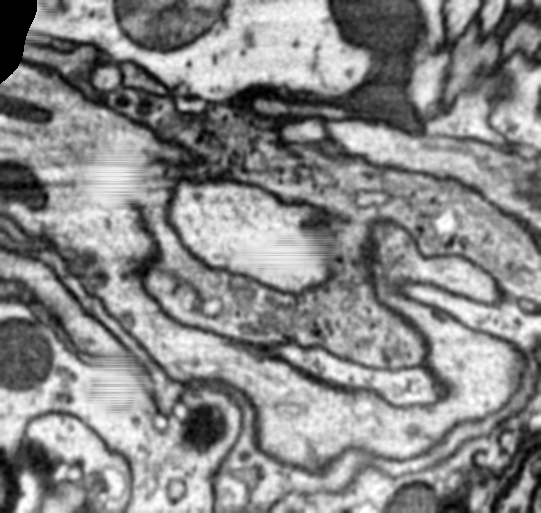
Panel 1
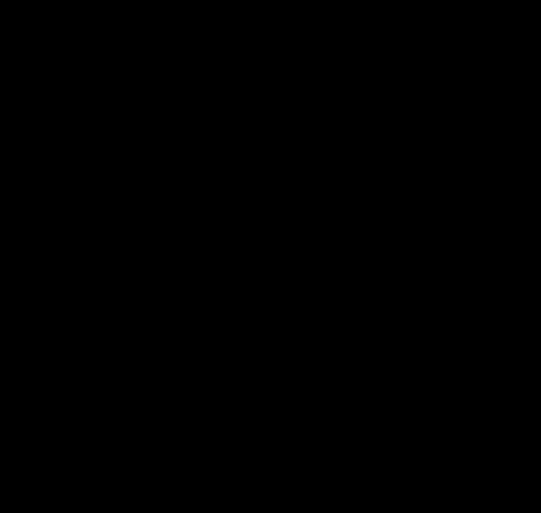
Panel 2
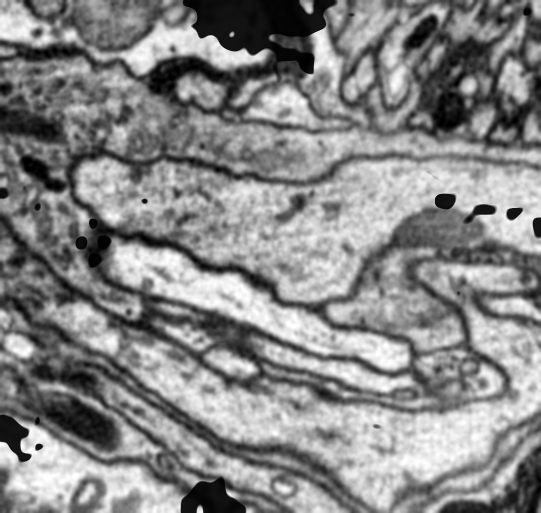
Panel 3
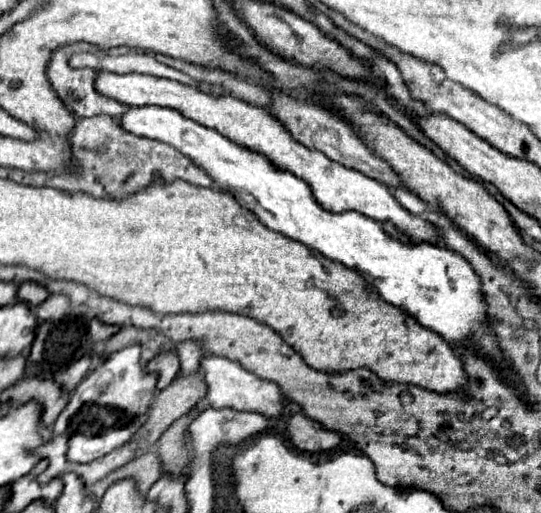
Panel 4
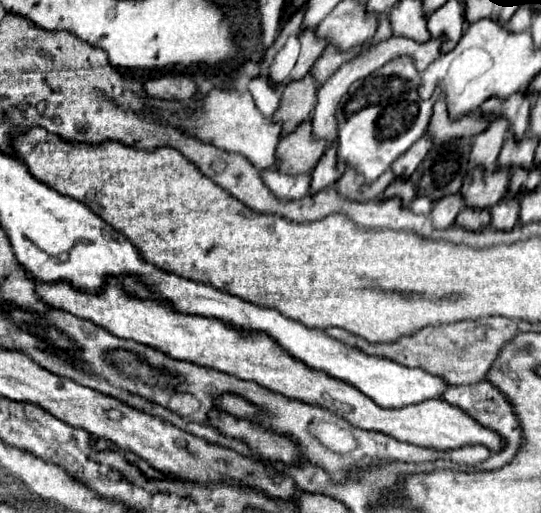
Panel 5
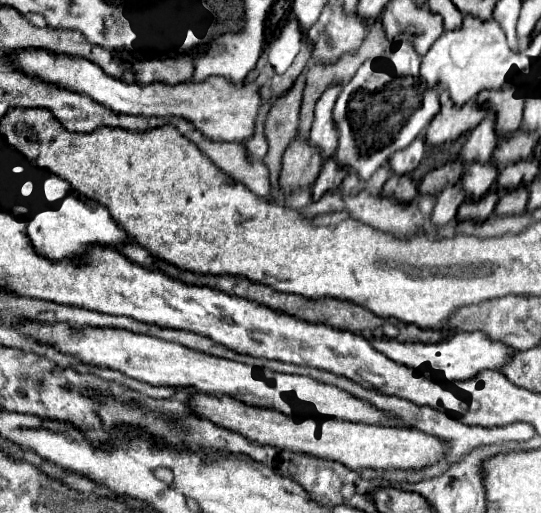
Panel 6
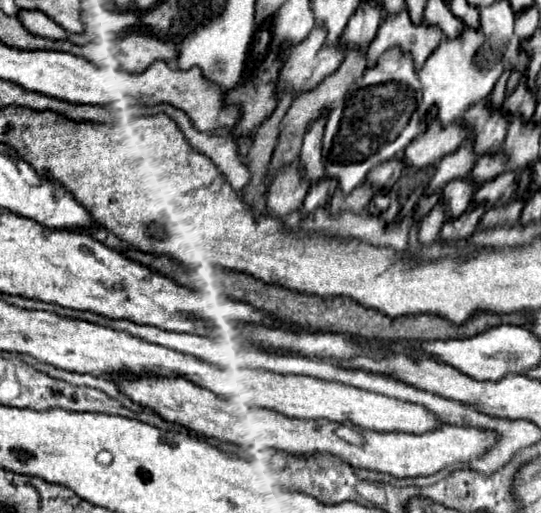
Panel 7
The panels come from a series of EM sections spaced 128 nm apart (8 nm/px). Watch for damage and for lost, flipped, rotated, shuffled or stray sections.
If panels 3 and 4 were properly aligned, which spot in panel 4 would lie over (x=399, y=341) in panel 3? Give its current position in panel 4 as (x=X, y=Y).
(x=164, y=131)

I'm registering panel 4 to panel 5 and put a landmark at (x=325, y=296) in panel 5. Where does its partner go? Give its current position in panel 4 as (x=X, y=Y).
(x=199, y=222)

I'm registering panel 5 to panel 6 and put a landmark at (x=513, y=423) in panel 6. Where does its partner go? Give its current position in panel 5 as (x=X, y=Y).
(x=481, y=454)

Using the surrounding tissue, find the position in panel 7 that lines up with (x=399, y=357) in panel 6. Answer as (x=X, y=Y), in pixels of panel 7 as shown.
(x=397, y=352)

